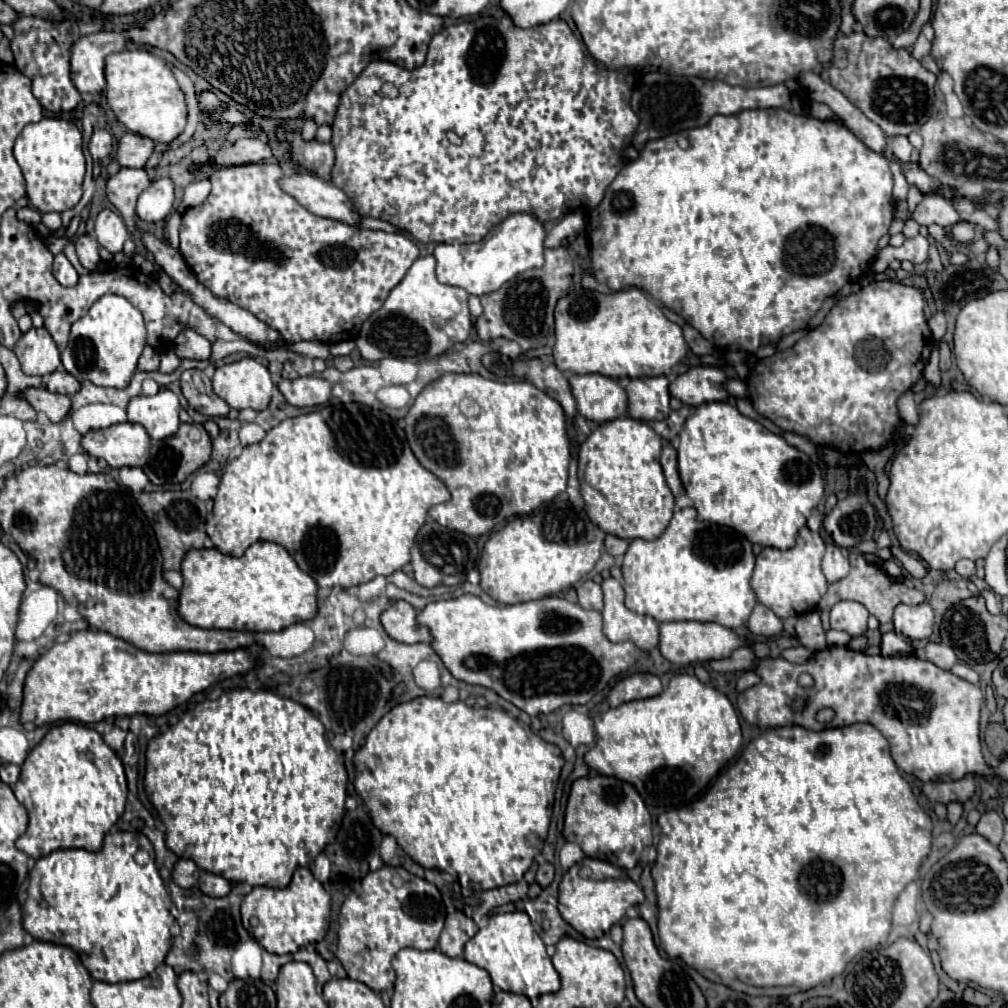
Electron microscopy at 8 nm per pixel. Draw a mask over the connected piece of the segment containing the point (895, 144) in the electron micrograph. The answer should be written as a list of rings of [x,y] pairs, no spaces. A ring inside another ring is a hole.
[[[896,136],[896,138],[892,140],[890,148],[892,148],[894,156],[896,156],[898,160],[902,160],[902,162],[908,162],[908,160],[914,158],[914,148],[912,148],[912,144],[908,142],[906,136]]]

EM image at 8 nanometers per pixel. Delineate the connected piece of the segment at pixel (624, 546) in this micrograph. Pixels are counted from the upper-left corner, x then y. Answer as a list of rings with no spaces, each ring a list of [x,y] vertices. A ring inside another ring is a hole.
[[[606,536],[606,542],[604,542],[604,548],[608,554],[612,554],[614,558],[616,556],[624,556],[626,550],[628,550],[628,540],[624,538],[616,538],[616,536]]]

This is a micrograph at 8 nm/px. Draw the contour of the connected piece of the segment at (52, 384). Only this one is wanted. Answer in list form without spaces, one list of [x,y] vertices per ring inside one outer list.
[[[56,370],[56,372],[50,374],[50,378],[46,382],[46,388],[50,392],[72,396],[72,394],[76,394],[80,390],[80,382],[72,374],[68,374],[66,370]]]

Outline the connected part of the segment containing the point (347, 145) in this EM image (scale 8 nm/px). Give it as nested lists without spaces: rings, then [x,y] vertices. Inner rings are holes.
[[[478,16],[474,20],[454,24],[438,32],[428,48],[428,58],[420,68],[406,70],[386,60],[376,60],[362,70],[362,74],[344,90],[342,100],[336,110],[336,118],[332,122],[332,146],[336,152],[336,164],[332,168],[332,184],[342,188],[354,208],[372,218],[386,220],[400,230],[408,230],[420,242],[446,242],[446,244],[472,244],[480,242],[494,226],[506,220],[510,214],[522,212],[530,214],[542,224],[556,222],[560,216],[574,212],[574,210],[592,210],[596,208],[610,182],[616,178],[624,162],[620,160],[622,148],[626,148],[638,128],[638,114],[630,110],[630,86],[624,82],[624,74],[616,70],[608,70],[596,66],[592,58],[586,60],[578,38],[572,34],[566,22],[556,20],[550,24],[534,26],[534,28],[518,28],[512,24],[508,16],[492,18],[492,16]],[[384,82],[390,82],[398,88],[396,98],[386,98],[380,94]],[[448,132],[454,132],[462,142],[454,144],[448,140]]]

